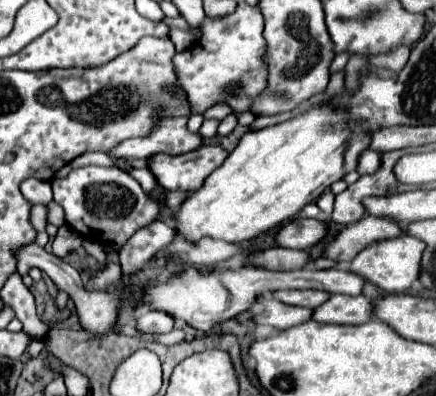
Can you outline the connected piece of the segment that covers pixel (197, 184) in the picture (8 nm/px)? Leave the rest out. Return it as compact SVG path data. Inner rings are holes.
M217 144L199 146L187 154L153 154L147 158L147 168L165 190L195 192L203 186L205 178L217 170L227 152Z

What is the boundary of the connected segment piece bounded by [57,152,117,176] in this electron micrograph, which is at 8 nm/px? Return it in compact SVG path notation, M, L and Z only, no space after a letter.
M87 152L87 154L83 154L83 156L79 156L79 158L75 158L73 162L69 162L63 170L59 170L57 172L57 176L65 176L69 170L73 170L73 168L77 168L77 166L85 166L85 164L101 164L101 166L117 166L115 164L115 160L111 160L107 154L103 154L103 152Z

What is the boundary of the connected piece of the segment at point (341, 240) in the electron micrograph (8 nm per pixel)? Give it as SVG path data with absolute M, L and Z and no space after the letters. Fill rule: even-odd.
M363 216L361 220L343 228L323 250L323 256L335 262L351 262L355 254L359 254L369 242L377 242L379 238L395 238L401 236L403 230L389 218L369 218Z

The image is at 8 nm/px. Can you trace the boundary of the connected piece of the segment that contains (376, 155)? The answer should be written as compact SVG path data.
M365 150L365 154L361 154L359 164L357 164L357 172L363 174L373 174L381 168L381 152L377 150Z

